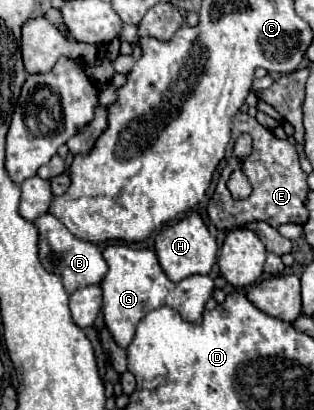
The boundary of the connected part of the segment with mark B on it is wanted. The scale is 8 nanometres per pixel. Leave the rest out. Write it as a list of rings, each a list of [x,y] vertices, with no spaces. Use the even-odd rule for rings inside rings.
[[[45,213],[41,217],[35,219],[35,225],[39,229],[39,259],[41,265],[63,277],[63,287],[67,293],[73,293],[79,287],[87,287],[87,285],[95,285],[101,283],[105,273],[107,273],[107,263],[101,255],[101,249],[93,243],[85,243],[81,239],[77,239],[75,235],[71,235],[71,231],[51,213]]]

